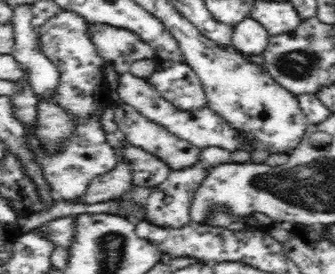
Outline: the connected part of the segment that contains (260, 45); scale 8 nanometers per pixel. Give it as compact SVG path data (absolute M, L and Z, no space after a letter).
M249 16L234 26L232 47L244 56L261 55L268 45L269 37L266 28Z

